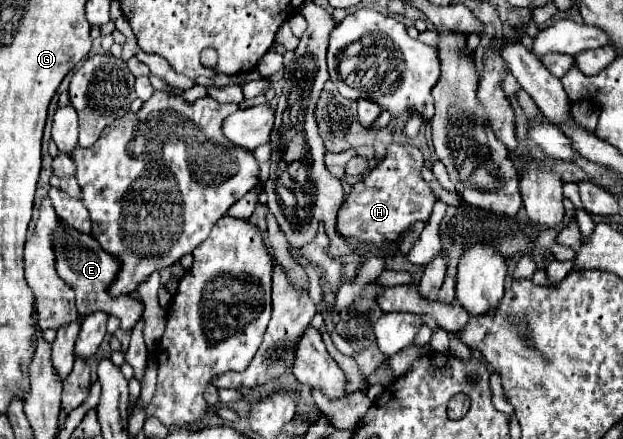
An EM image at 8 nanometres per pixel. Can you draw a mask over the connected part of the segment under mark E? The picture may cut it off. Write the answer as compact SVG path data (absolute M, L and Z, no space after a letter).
M59 223L55 235L55 251L57 251L57 273L65 283L69 283L75 291L77 311L81 317L87 317L95 311L105 311L107 315L115 315L121 321L123 331L131 331L135 323L143 317L143 303L133 295L109 295L109 283L117 279L117 271L121 271L121 259L109 255L93 235L83 235L71 229L67 223Z

